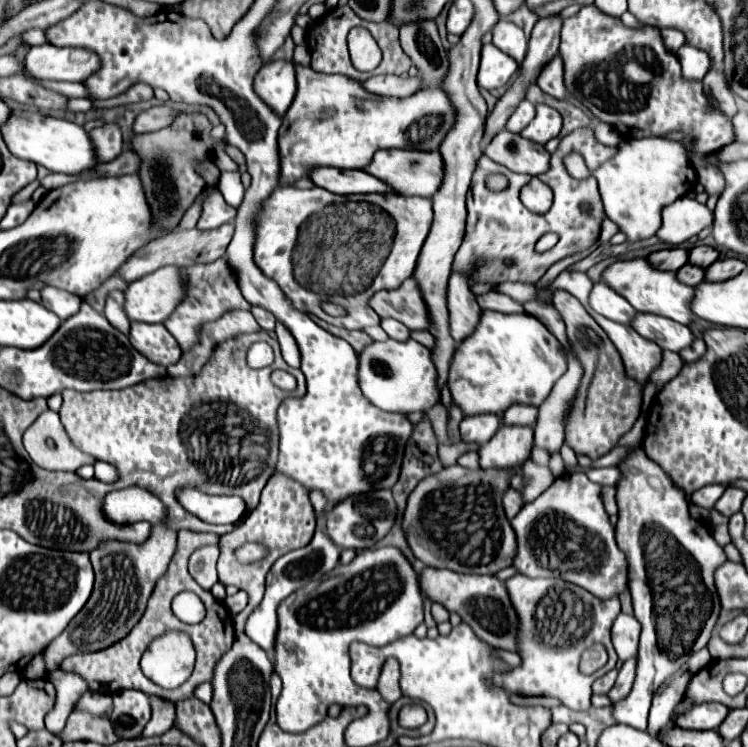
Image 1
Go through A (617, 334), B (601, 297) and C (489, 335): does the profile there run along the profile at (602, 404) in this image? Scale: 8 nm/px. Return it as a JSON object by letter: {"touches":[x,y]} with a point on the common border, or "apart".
{"A":{"touches":[616,350]},"B":{"touches":[588,312]},"C":{"touches":[562,350]}}

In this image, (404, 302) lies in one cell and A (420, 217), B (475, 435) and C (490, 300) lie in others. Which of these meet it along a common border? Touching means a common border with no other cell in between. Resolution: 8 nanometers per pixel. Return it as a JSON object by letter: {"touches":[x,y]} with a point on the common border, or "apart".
{"A":{"touches":[392,288]},"B":"apart","C":"apart"}

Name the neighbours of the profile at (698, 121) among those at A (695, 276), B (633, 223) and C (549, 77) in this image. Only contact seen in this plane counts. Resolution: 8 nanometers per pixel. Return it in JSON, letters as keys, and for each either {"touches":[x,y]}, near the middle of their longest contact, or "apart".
{"A":"apart","B":{"touches":[643,137]},"C":{"touches":[562,76]}}

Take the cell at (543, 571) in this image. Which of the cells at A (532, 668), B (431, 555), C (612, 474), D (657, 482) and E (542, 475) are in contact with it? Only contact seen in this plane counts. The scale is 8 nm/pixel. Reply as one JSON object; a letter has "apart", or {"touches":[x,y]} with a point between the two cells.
{"A":{"touches":[570,583]},"B":{"touches":[515,541]},"C":{"touches":[590,479]},"D":{"touches":[624,555]},"E":{"touches":[540,494]}}

